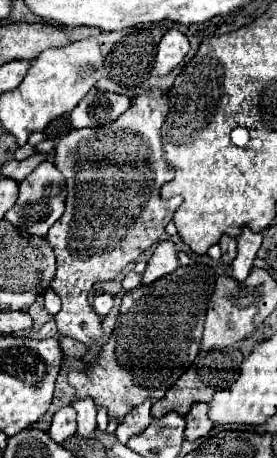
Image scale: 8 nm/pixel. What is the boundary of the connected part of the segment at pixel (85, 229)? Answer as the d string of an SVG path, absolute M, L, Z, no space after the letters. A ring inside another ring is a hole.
M148 88L132 100L132 106L118 120L110 122L108 126L72 130L70 134L62 136L56 146L54 166L66 176L68 198L66 212L48 230L46 236L56 252L58 264L52 290L62 298L62 310L54 316L54 320L64 336L80 340L86 346L90 346L102 334L100 316L94 314L92 306L88 304L88 294L92 286L116 278L128 262L134 262L142 252L146 252L154 242L158 242L164 236L166 224L174 218L174 212L182 204L182 200L160 198L160 186L172 180L172 170L162 154L160 138L160 128L168 110L168 96L160 88Z

